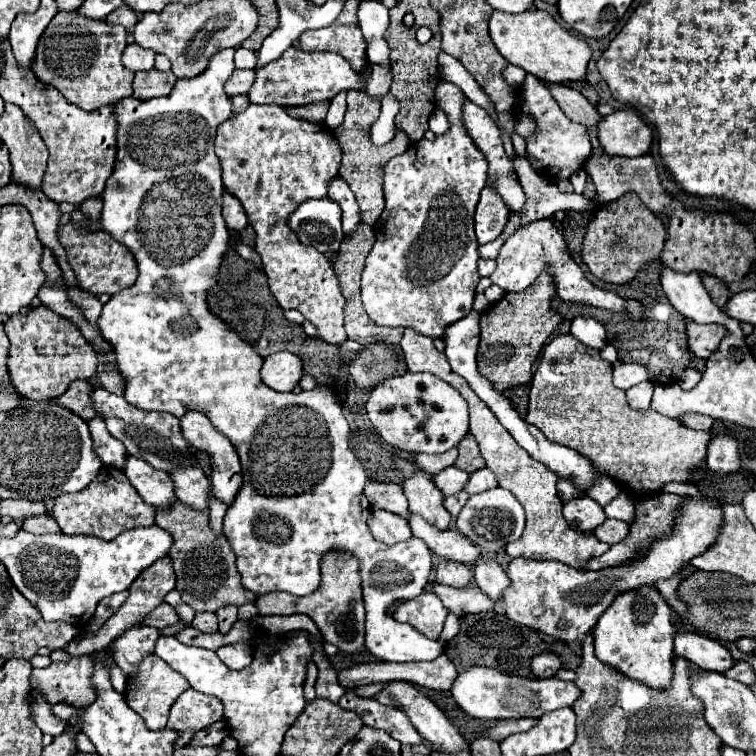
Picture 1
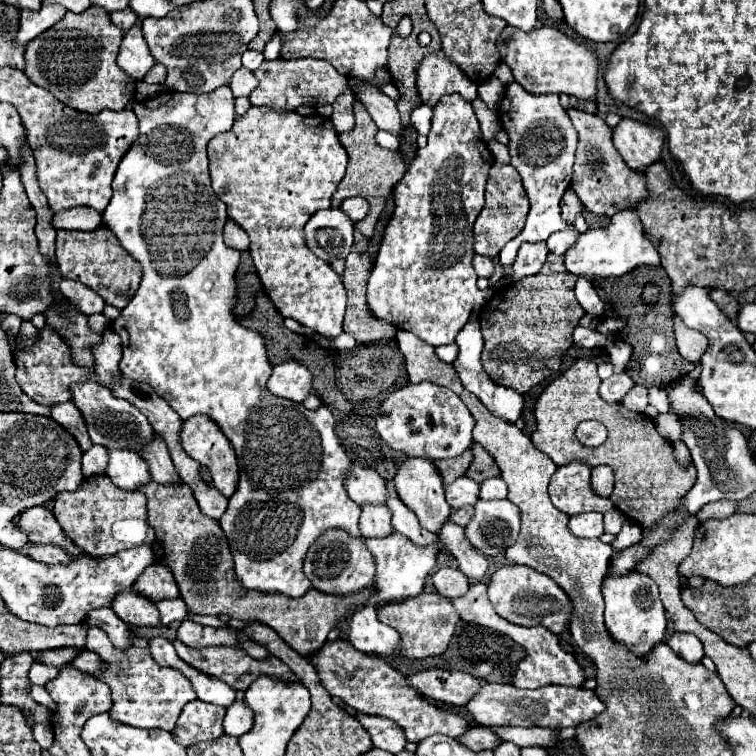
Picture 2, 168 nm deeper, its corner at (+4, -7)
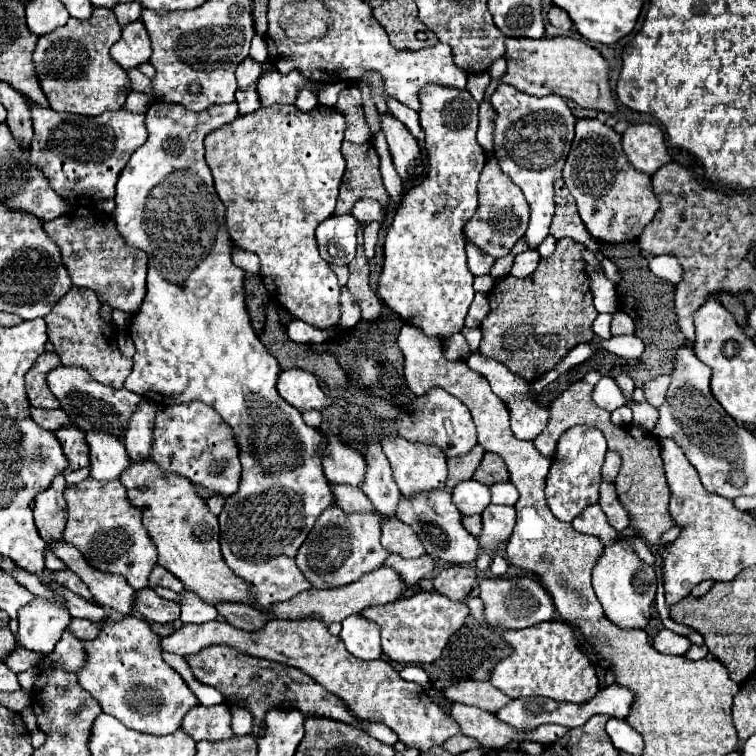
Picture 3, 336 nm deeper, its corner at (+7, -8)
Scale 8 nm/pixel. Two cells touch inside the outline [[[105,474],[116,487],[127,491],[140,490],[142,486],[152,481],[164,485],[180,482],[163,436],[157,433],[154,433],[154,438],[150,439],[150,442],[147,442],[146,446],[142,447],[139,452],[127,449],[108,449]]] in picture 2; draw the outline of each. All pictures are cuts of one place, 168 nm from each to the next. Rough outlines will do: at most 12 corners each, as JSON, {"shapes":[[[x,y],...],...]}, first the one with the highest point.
{"shapes":[[[154,433],[138,454],[152,481],[180,482],[163,436]],[[108,449],[107,477],[127,491],[152,482],[136,451]]]}

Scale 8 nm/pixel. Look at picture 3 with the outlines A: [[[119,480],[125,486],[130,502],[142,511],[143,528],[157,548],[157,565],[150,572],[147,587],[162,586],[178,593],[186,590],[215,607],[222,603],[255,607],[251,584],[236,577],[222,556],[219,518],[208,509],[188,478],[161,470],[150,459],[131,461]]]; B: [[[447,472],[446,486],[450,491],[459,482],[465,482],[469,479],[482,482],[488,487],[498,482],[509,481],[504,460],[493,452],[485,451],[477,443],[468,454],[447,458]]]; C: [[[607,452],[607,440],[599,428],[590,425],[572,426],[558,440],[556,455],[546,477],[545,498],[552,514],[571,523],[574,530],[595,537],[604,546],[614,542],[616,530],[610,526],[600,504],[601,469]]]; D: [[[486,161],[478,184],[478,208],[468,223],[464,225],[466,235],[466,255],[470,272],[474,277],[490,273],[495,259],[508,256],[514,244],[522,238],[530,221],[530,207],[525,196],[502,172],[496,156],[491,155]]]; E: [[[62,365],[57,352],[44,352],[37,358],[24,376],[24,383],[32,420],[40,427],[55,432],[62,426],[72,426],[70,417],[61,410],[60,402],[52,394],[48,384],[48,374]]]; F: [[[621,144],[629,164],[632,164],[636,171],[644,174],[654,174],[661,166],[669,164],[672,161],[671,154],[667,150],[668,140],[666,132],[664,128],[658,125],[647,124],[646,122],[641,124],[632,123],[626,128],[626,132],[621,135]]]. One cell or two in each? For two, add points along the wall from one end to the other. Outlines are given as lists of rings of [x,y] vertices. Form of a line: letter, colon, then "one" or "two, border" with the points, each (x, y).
A: two, border (157, 565), (165, 567), (179, 581), (183, 589)
B: two, border (485, 451), (472, 474), (473, 478)
C: two, border (596, 503), (583, 509), (570, 522)
D: two, border (467, 241), (471, 241), (482, 251), (495, 258)
E: two, border (31, 406), (46, 408), (60, 408)
F: one

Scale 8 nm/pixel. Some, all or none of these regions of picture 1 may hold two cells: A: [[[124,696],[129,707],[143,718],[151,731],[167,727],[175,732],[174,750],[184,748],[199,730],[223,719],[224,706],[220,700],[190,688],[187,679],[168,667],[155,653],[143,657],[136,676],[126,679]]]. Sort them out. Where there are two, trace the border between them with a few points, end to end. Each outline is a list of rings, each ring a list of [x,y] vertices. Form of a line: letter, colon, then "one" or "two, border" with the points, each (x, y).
A: two, border (188, 685), (170, 706), (166, 726)

